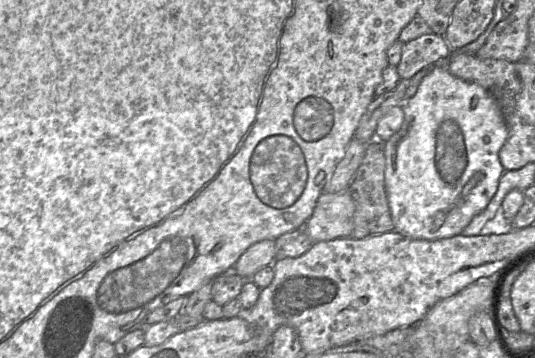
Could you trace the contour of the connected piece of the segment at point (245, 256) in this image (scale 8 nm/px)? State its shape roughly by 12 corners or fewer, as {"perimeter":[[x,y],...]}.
{"perimeter":[[264,239],[249,246],[232,271],[245,280],[272,265],[276,243]]}

